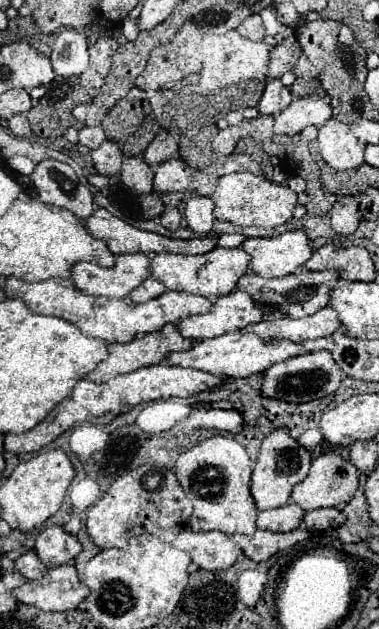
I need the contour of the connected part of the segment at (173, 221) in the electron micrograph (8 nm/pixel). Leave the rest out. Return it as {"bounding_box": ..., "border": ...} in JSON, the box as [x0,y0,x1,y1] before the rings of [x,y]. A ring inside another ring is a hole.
{"bounding_box":[160,208,182,230],"border":[[[170,208],[160,216],[160,224],[168,230],[178,230],[182,224],[182,212],[178,208]]]}

